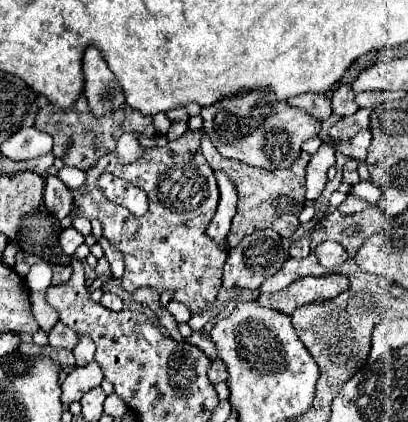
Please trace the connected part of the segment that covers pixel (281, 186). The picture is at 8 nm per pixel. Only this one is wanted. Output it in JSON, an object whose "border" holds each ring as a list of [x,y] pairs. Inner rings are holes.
{"border":[[[202,132],[202,154],[214,172],[224,170],[224,174],[228,174],[228,178],[232,180],[232,184],[236,186],[236,192],[238,192],[238,210],[236,210],[236,216],[232,220],[232,230],[228,234],[232,248],[238,246],[238,242],[246,234],[250,234],[252,230],[260,230],[260,228],[276,230],[284,238],[292,238],[296,234],[296,230],[300,226],[298,214],[302,212],[304,202],[306,202],[306,198],[304,198],[304,170],[306,170],[306,164],[310,160],[310,154],[300,152],[300,158],[296,158],[296,162],[292,162],[290,168],[270,172],[270,170],[242,164],[238,160],[222,158],[204,132]]]}

